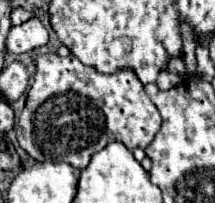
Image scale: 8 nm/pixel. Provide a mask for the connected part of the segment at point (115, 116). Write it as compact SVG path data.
M42 54L36 60L34 86L30 86L26 106L18 118L18 142L36 160L64 160L82 170L94 152L108 142L122 142L128 150L146 148L160 130L162 118L148 98L144 86L132 70L100 74L84 66L76 56L60 58Z

